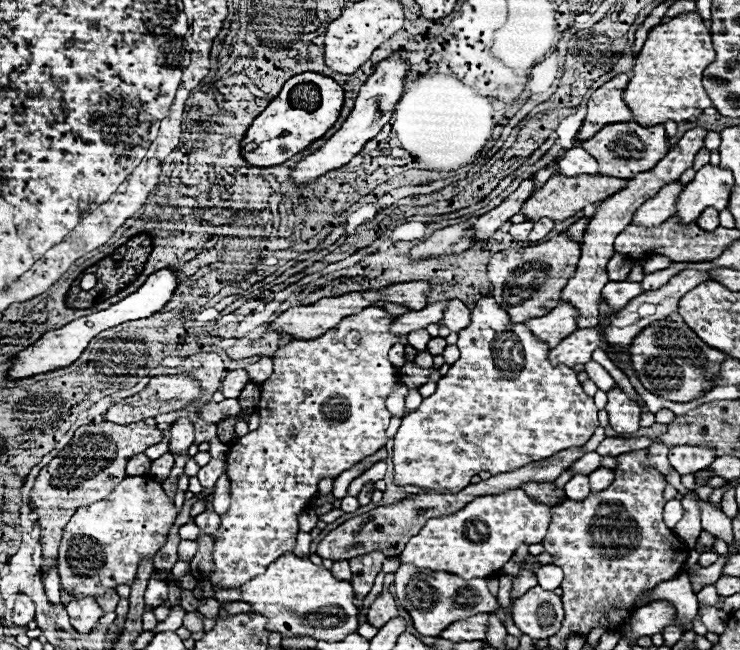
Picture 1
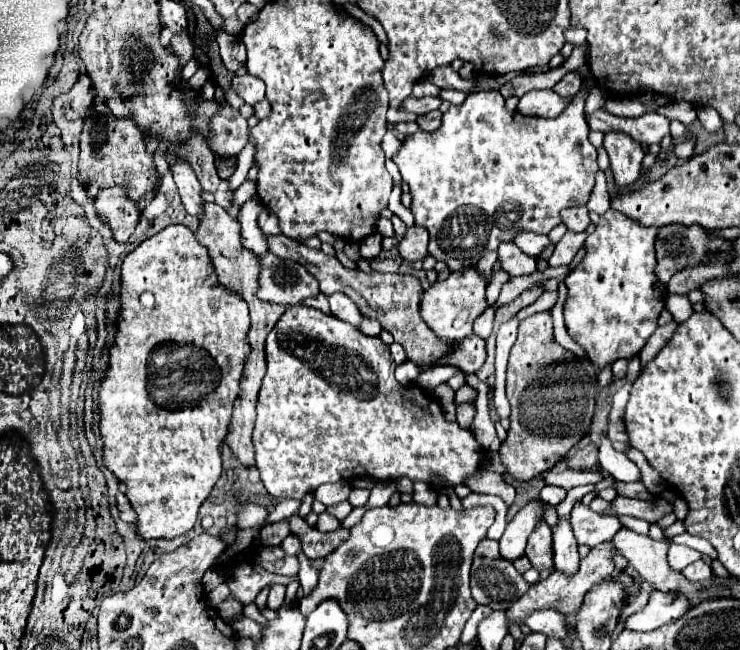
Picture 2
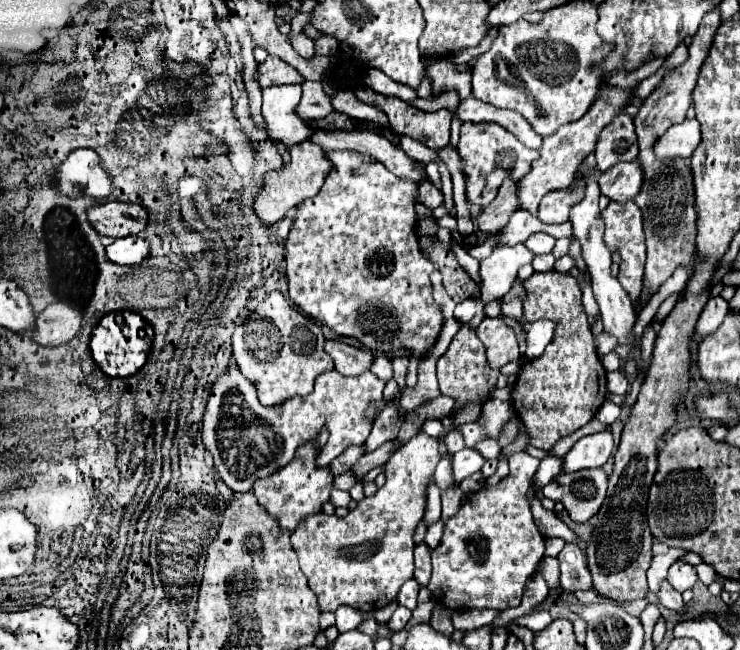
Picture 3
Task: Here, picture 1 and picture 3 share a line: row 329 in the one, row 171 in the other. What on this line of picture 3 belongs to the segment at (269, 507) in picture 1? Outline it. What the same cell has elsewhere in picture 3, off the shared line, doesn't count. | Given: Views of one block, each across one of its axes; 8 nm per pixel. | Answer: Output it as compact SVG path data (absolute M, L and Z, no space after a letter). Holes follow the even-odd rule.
M330 150L326 152L326 156L330 156L330 162L334 164L334 170L330 172L326 184L322 186L322 190L310 198L304 200L304 204L300 206L294 224L290 228L290 234L286 238L286 274L288 274L288 284L290 284L290 298L298 304L298 308L302 312L306 312L308 316L316 318L320 324L328 326L334 334L338 336L352 336L358 342L362 342L374 356L386 356L390 352L394 352L398 346L408 350L408 352L418 352L418 358L424 360L426 352L436 344L438 334L442 330L444 324L444 314L442 314L442 306L434 302L432 292L434 286L430 282L430 274L434 272L434 264L432 260L422 252L420 244L418 244L418 234L416 234L416 210L414 210L414 202L416 202L416 194L418 194L418 184L414 184L412 180L402 180L398 176L394 176L382 162L370 158L370 156L362 156L358 152L350 152L350 150Z

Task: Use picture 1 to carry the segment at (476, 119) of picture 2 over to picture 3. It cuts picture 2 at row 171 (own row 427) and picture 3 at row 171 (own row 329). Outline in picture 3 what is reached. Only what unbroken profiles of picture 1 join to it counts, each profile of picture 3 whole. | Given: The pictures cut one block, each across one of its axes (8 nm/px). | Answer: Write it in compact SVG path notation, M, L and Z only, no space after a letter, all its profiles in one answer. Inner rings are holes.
M464 122L460 130L458 152L464 160L464 172L468 174L466 196L480 208L488 206L496 198L500 184L510 174L514 180L520 180L530 170L530 164L538 158L538 150L526 148L512 132L496 122Z

